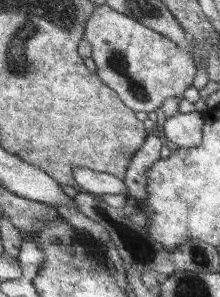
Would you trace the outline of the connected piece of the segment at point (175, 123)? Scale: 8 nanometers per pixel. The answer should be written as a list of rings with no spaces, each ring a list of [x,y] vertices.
[[[196,110],[192,113],[178,112],[169,117],[166,119],[163,129],[165,139],[176,144],[179,148],[186,149],[198,147],[203,143],[204,126],[204,114]]]

